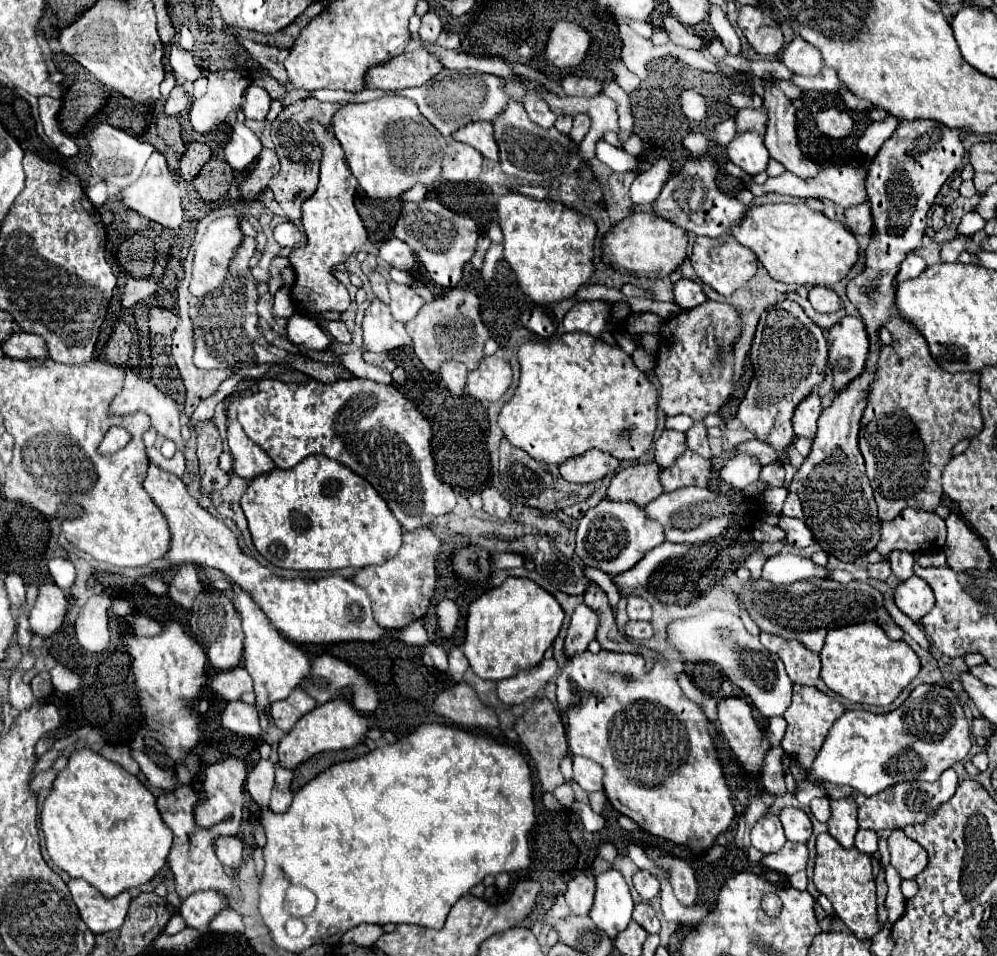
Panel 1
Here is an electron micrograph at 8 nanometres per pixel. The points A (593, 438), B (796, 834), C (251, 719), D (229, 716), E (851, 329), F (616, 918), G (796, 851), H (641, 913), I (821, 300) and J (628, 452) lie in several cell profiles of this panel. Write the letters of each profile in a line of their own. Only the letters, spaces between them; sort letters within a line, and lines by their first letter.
A J
B
C D
E
F
G
H
I

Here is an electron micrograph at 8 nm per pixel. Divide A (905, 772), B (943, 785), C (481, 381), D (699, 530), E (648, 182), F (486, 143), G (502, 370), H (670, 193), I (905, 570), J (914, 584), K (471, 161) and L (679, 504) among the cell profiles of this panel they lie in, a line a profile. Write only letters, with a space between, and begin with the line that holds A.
A
B
C G
D L
E
F
H
I
J
K

